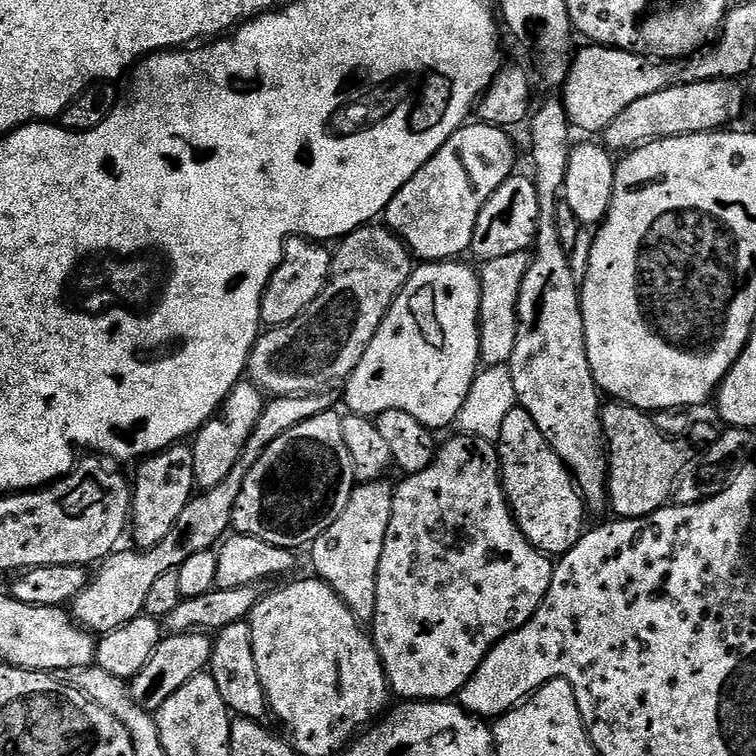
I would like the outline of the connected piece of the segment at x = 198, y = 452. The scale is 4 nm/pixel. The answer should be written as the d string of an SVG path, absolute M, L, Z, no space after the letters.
M241 379L240 383L230 390L223 406L216 415L211 416L191 441L194 454L194 478L197 489L207 490L218 486L218 482L226 479L226 474L234 467L234 462L242 458L242 450L246 450L246 442L250 442L250 434L254 434L254 426L258 426L258 418L262 418L262 410L266 403L265 393L252 383L251 379Z

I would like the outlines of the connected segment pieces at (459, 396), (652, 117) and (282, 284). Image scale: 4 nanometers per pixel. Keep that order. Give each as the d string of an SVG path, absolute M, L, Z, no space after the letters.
M459 259L438 260L435 262L424 262L419 266L413 267L412 277L406 282L406 286L396 296L396 301L390 306L390 310L386 314L386 318L378 326L378 330L374 334L374 338L370 342L370 346L366 346L366 354L362 354L362 362L358 362L358 366L353 370L351 376L348 377L343 385L344 398L342 400L348 403L346 406L348 412L353 412L359 416L371 416L373 418L381 416L386 410L406 410L406 414L414 414L414 418L418 418L418 422L422 422L422 426L439 430L449 424L455 425L458 414L462 410L462 402L466 402L466 398L470 394L470 386L474 382L478 369L481 367L480 362L480 277L475 267L471 268L468 264L460 264Z
M699 80L658 90L658 94L650 94L650 98L638 98L638 102L630 102L630 106L626 106L626 110L622 110L622 114L604 129L603 143L613 153L624 154L650 140L723 129L744 112L744 92L738 85L736 80Z
M293 234L284 242L284 256L274 270L266 290L262 294L260 322L265 329L277 328L286 322L294 322L322 294L332 269L332 252L323 243L300 234Z

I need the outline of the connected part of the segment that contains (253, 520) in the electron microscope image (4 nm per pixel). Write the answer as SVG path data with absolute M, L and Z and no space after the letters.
M336 410L320 413L298 423L282 438L274 438L270 446L254 462L250 474L246 474L246 482L242 482L242 494L238 494L238 502L234 506L232 528L241 536L262 538L262 542L270 542L270 546L282 546L300 550L300 547L311 546L330 526L334 526L338 514L346 510L350 502L350 494L357 486L354 474L354 462L350 462L350 450L346 450L346 441L342 438L341 413Z

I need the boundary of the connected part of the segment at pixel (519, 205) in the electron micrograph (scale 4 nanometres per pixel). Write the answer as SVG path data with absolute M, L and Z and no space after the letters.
M521 174L508 177L494 194L482 206L482 214L478 214L478 222L474 222L474 238L470 249L477 261L483 262L494 258L503 258L505 254L528 252L536 243L536 231L540 221L538 210L538 190L535 179L528 180Z

